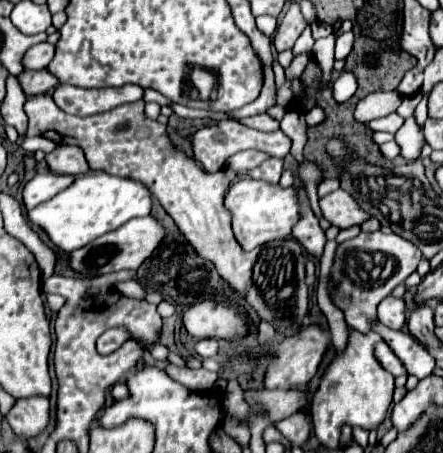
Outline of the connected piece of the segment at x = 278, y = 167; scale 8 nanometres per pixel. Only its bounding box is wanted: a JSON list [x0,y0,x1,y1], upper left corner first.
[246,158,282,184]

